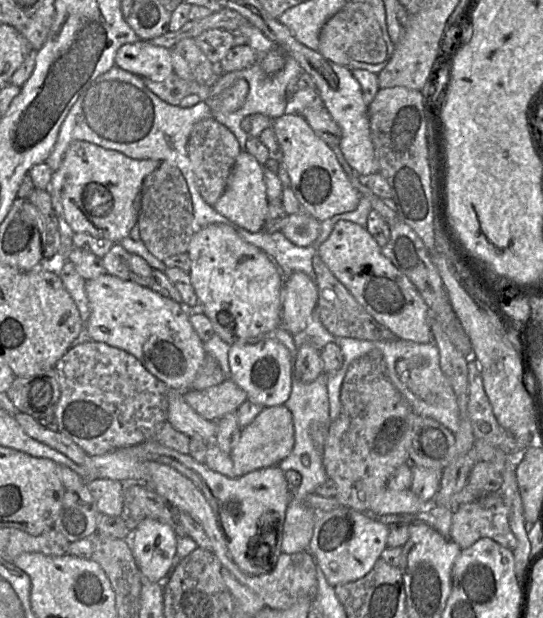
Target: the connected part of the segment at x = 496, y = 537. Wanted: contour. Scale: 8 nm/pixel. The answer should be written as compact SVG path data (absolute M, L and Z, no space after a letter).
M478 501L459 505L453 513L450 533L461 549L472 546L481 538L490 538L512 551L517 545L505 504L488 509Z

